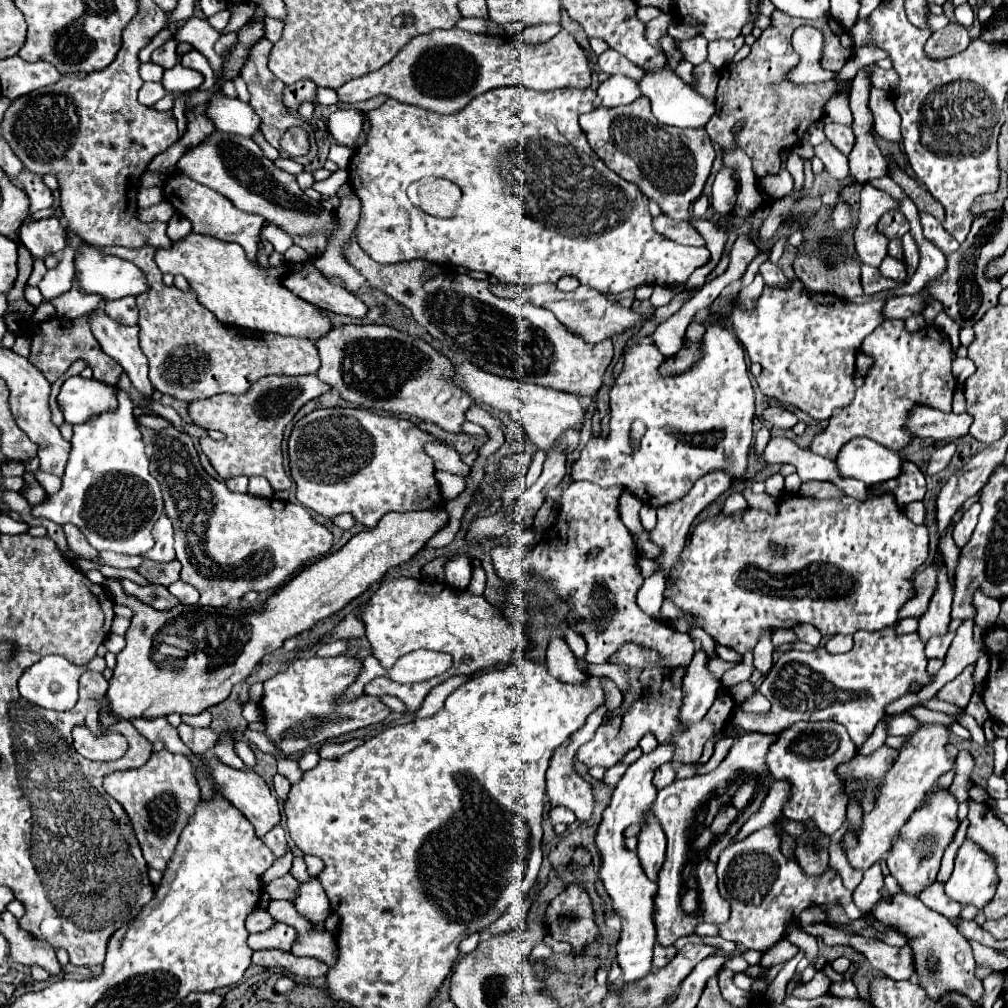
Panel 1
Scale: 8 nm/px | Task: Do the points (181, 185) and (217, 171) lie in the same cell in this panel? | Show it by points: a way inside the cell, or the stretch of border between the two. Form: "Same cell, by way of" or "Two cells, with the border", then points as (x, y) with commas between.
Two cells, with the border (176, 170), (188, 175), (192, 180), (204, 186), (209, 186), (212, 190), (223, 194), (240, 210), (263, 216), (266, 224)

